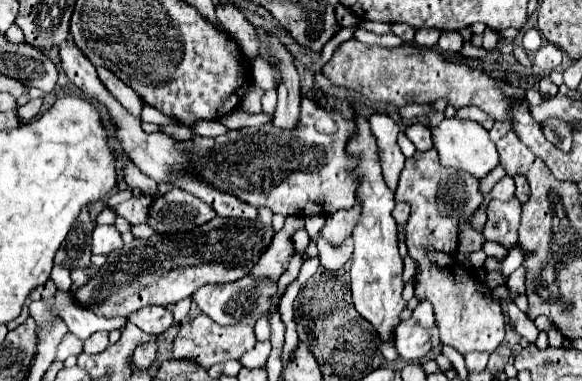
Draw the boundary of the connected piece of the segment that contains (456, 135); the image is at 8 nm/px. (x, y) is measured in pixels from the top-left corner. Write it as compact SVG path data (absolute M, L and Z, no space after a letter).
M456 117L442 119L442 123L436 129L432 129L432 141L434 141L434 149L440 155L442 167L466 171L466 173L474 175L476 179L482 179L486 173L490 173L500 163L496 145L490 141L488 131L482 125L478 125L476 121L462 121Z

